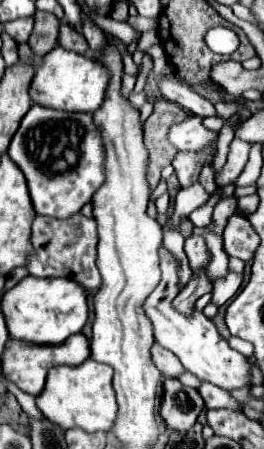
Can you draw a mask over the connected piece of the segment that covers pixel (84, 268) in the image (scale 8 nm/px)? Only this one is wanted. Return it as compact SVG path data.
M81 213L59 221L51 217L37 215L33 221L33 247L35 253L31 255L29 263L25 265L27 271L35 277L65 277L73 279L81 287L89 291L97 291L101 285L101 275L95 265L97 255L97 223L95 219L87 219Z

